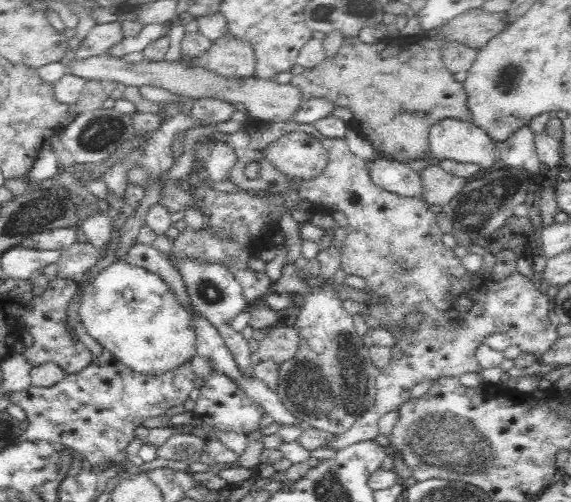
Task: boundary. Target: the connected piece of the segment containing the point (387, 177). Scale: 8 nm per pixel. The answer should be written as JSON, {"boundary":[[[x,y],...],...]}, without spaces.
{"boundary":[[[377,159],[367,163],[371,180],[381,190],[391,191],[403,198],[422,198],[420,172],[392,159]]]}

